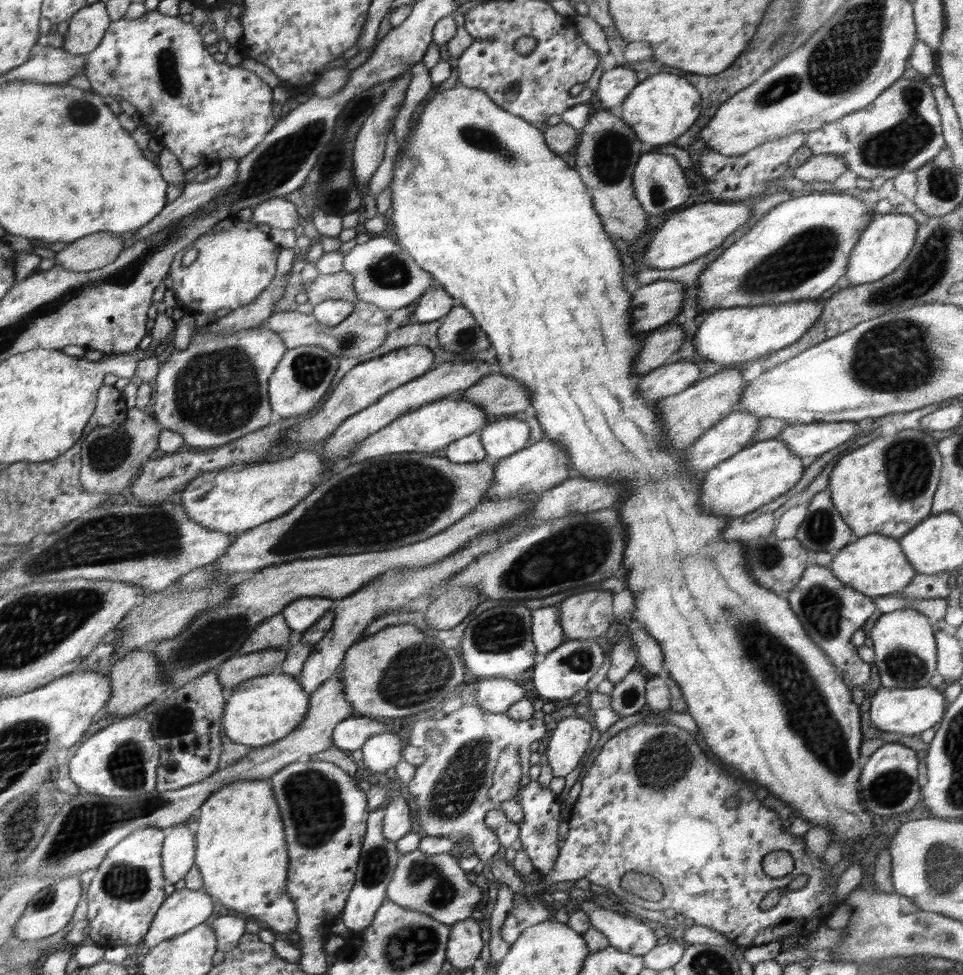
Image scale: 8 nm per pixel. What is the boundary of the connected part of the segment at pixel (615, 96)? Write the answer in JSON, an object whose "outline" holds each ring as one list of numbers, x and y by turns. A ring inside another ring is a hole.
{"outline":[[630,65,618,66,605,71,598,84,598,99,609,109,618,106,629,98,636,84,639,84,636,80,636,72]]}

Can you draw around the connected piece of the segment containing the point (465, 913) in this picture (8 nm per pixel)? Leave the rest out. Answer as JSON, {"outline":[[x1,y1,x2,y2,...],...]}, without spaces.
{"outline":[[413,850,402,855,396,872,388,886,388,900,406,909,424,914,446,925,454,925,458,921,468,919,473,911,480,910,486,897,485,888,478,883,470,883,466,871,458,864,458,854,426,854,421,850]]}

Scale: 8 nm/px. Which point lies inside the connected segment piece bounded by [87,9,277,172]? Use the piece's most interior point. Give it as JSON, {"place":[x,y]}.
{"place":[204,109]}

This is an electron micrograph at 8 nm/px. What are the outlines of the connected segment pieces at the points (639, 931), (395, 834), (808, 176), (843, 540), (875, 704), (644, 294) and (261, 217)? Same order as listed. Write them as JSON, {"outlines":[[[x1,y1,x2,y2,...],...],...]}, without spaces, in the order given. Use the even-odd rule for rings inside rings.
{"outlines":[[[579,900,578,910,586,912,591,927,602,932,609,946,633,956,644,956,658,945,654,930,634,918,620,916,589,900]],[[398,796,392,798,383,806,385,810,384,835,392,842,397,842,412,828,412,818,410,817,410,806,406,798]],[[835,154,812,155,804,164,794,169,794,178,820,186,822,182,834,182,849,170,843,158]],[[823,491,818,492,807,506,806,518,795,536,812,554,835,554,855,539,853,529,834,507,833,500]],[[931,686,918,688,891,689,882,687,874,694,870,706,870,720,872,725,886,732,902,732,902,734,920,734,932,728,936,722,941,722,946,710,946,700,942,696,942,689]],[[661,280,634,291,631,327,648,331,672,322,682,310,685,290,682,283]],[[285,197,275,198,255,206,252,222,262,223,282,230,294,230,301,222,295,204]]]}

